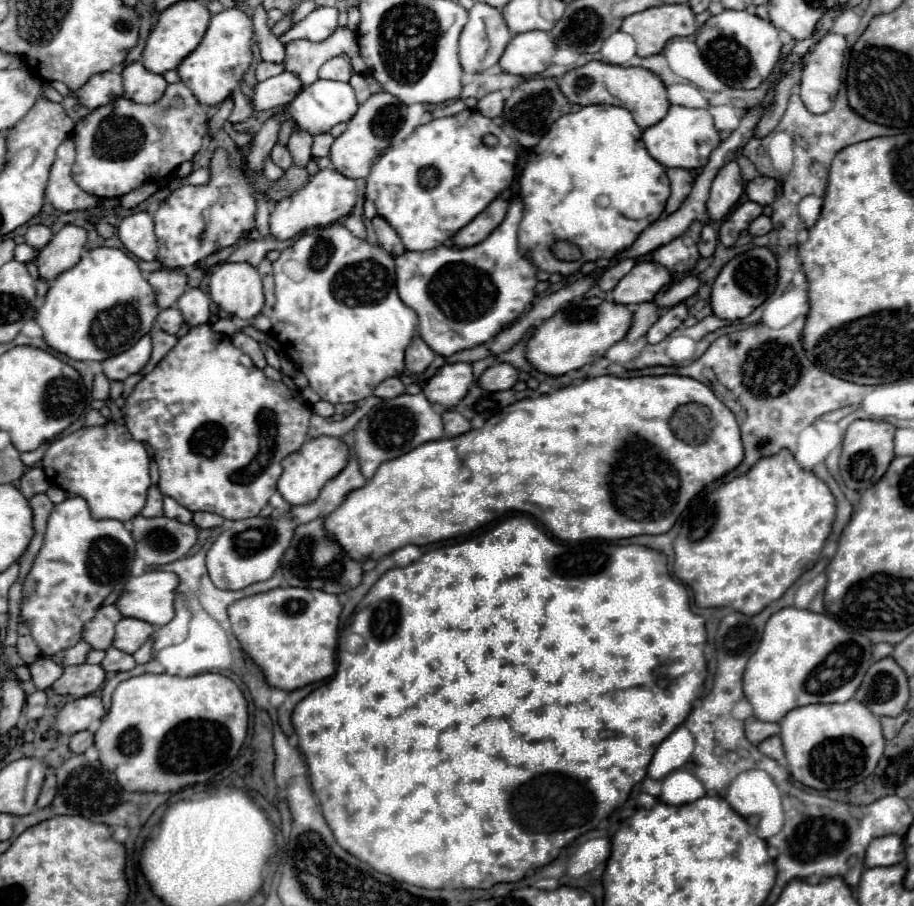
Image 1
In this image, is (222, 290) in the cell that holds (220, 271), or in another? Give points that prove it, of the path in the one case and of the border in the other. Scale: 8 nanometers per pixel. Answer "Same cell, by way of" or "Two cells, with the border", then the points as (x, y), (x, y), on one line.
Same cell, by way of (218, 281)

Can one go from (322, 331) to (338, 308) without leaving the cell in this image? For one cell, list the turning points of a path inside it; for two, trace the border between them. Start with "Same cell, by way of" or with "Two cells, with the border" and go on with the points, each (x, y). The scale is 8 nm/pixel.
Same cell, by way of (327, 328)

